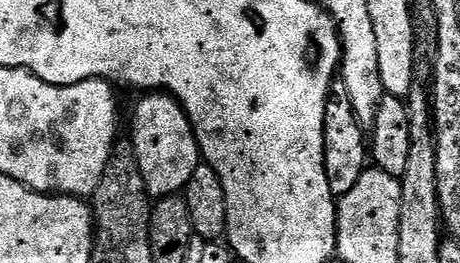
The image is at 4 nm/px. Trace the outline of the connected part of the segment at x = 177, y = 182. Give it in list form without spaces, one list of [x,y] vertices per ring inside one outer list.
[[[163,94],[144,96],[147,97],[136,106],[135,117],[131,120],[129,145],[134,155],[134,167],[138,179],[143,179],[144,190],[151,198],[174,196],[187,188],[192,177],[193,163],[187,155],[193,152],[193,148],[190,143],[187,145],[183,141],[183,136],[179,133],[179,124],[175,121],[176,105]]]

